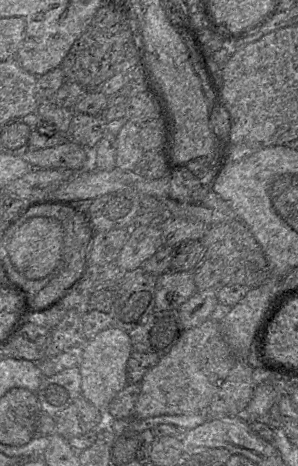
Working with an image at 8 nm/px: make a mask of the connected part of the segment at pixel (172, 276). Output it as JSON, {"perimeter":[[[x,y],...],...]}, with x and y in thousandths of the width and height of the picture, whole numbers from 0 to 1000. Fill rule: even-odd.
{"perimeter":[[[567,579],[527,594],[520,616],[520,665],[601,665],[661,624],[648,582],[577,582]],[[574,627],[594,631],[587,646],[567,648],[560,633]]]}

